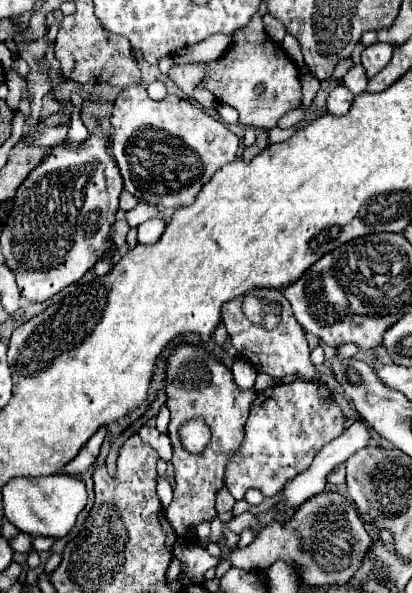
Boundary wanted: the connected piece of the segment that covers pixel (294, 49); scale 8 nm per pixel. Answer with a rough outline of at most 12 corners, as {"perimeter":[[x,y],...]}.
{"perimeter":[[286,33],[282,47],[298,67],[304,67],[300,43]]}

